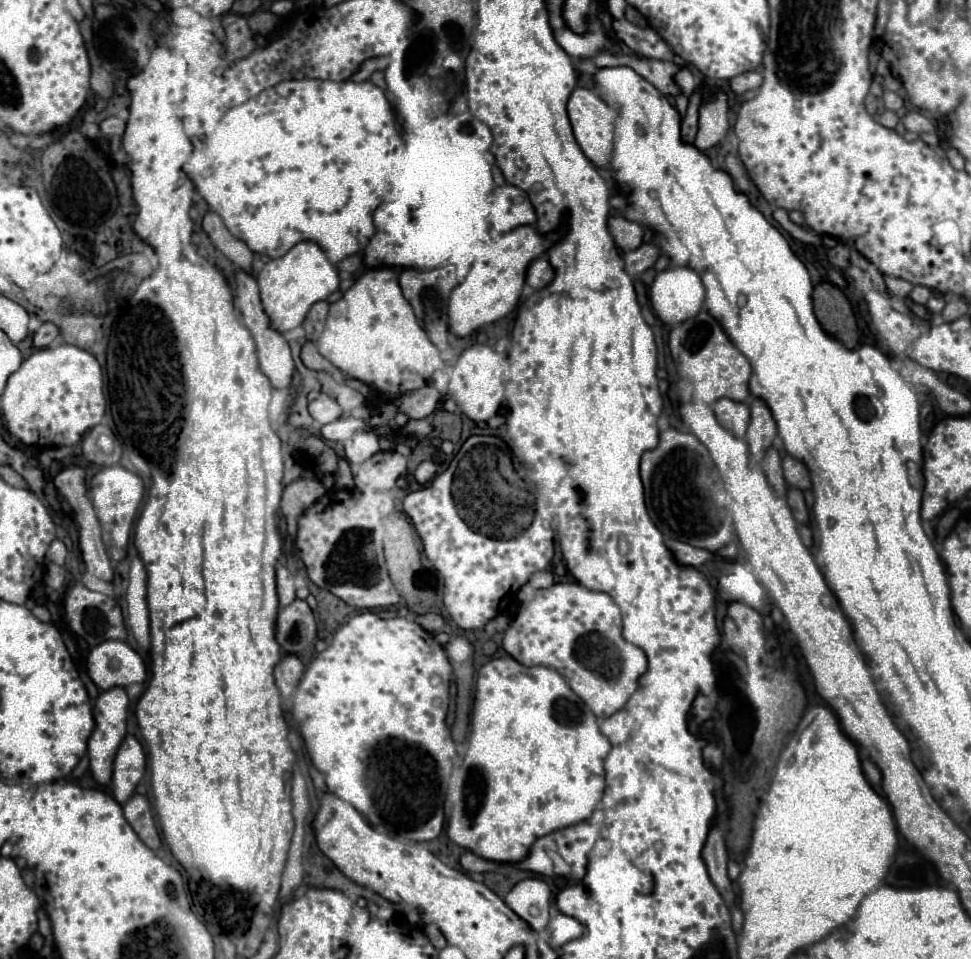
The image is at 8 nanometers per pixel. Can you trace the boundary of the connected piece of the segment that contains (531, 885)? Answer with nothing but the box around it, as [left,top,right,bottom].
[504,879,550,931]

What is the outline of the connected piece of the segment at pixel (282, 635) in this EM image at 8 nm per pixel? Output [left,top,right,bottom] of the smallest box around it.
[276,599,316,655]

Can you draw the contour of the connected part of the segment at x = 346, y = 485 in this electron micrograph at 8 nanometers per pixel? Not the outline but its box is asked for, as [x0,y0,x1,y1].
[333,458,354,490]

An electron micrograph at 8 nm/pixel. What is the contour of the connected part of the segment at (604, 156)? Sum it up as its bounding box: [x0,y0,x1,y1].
[568,87,616,167]

